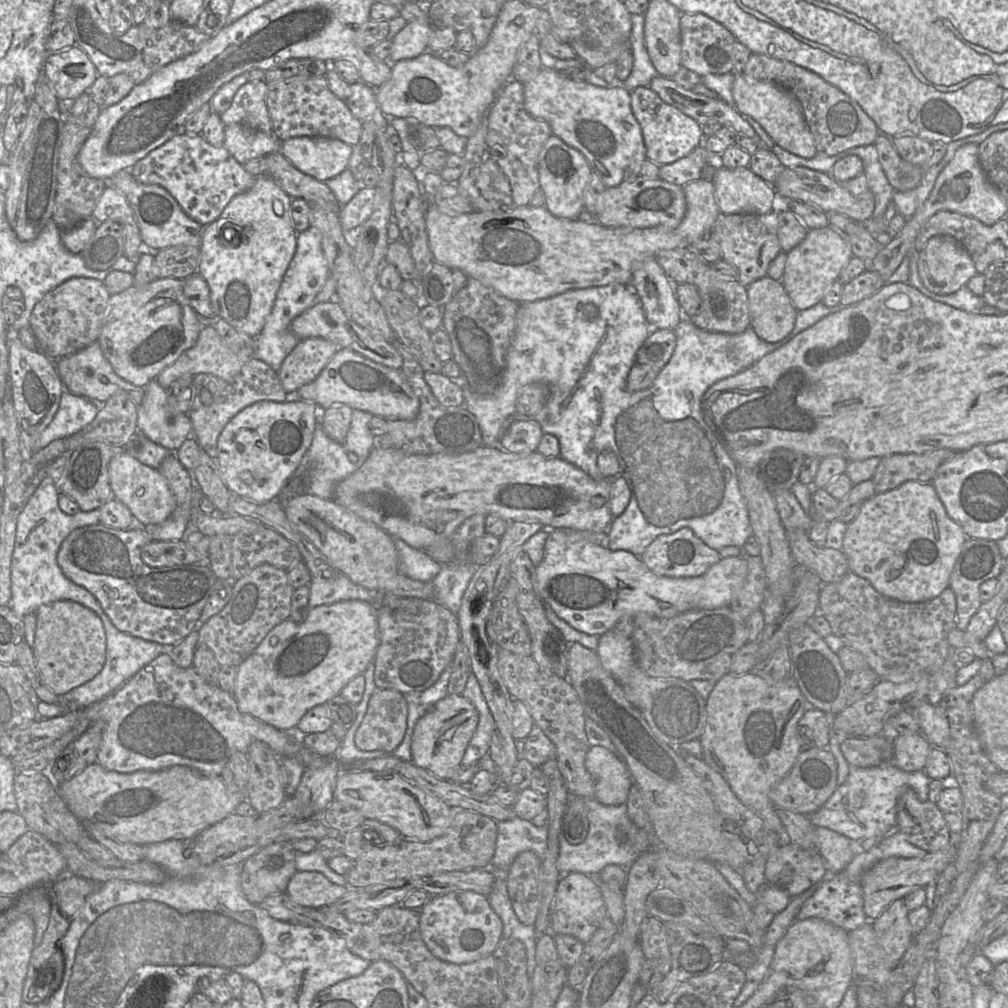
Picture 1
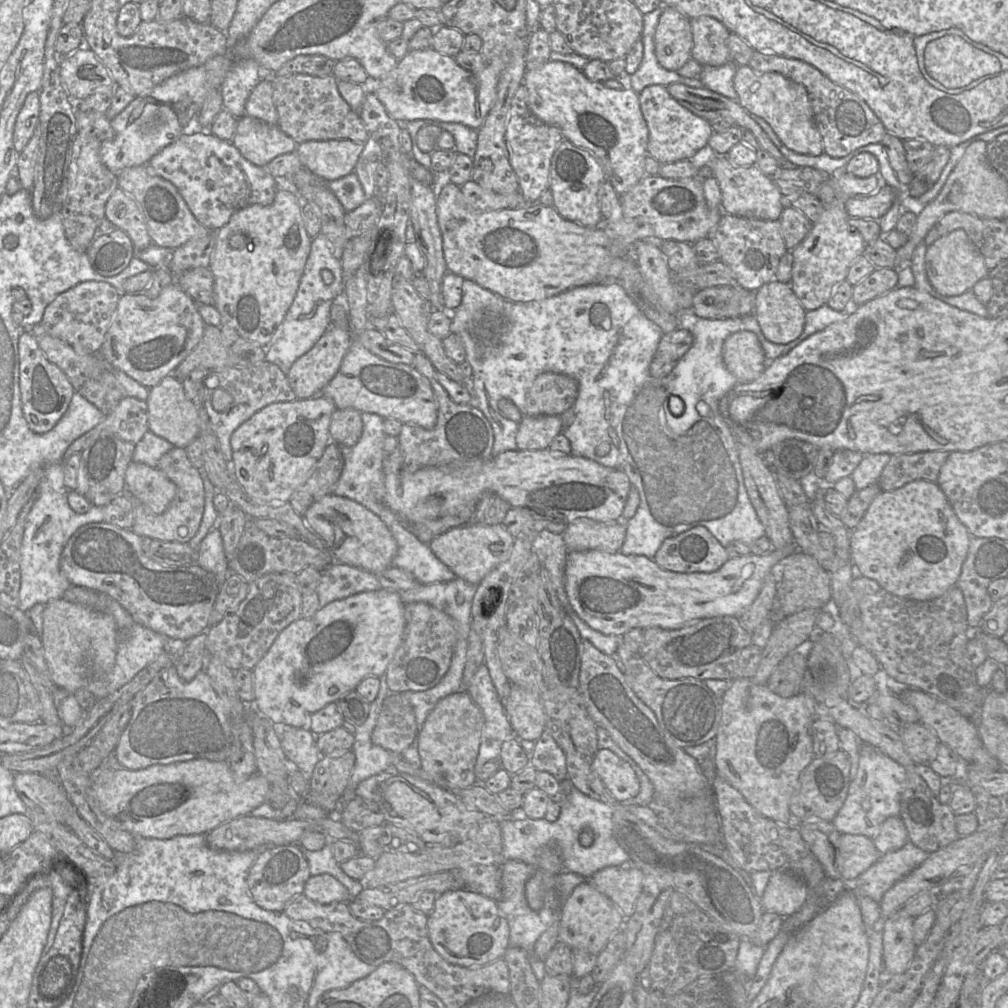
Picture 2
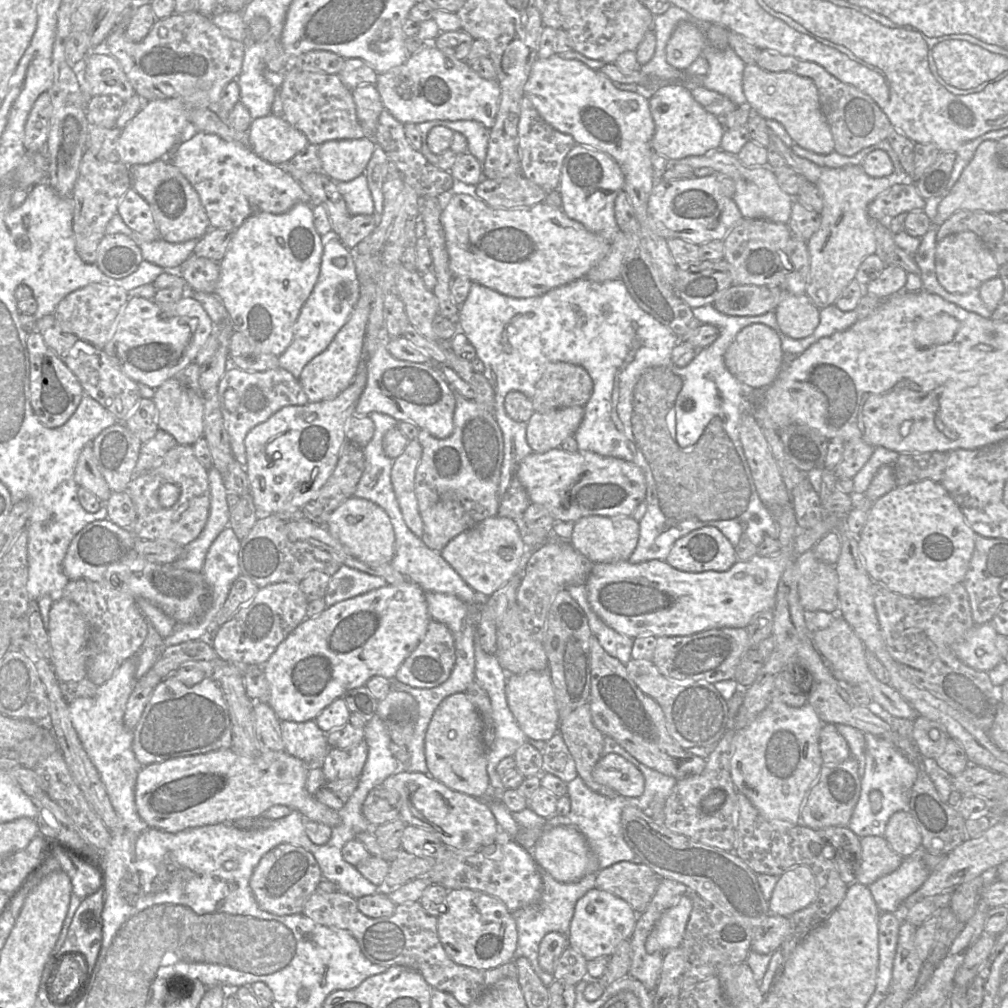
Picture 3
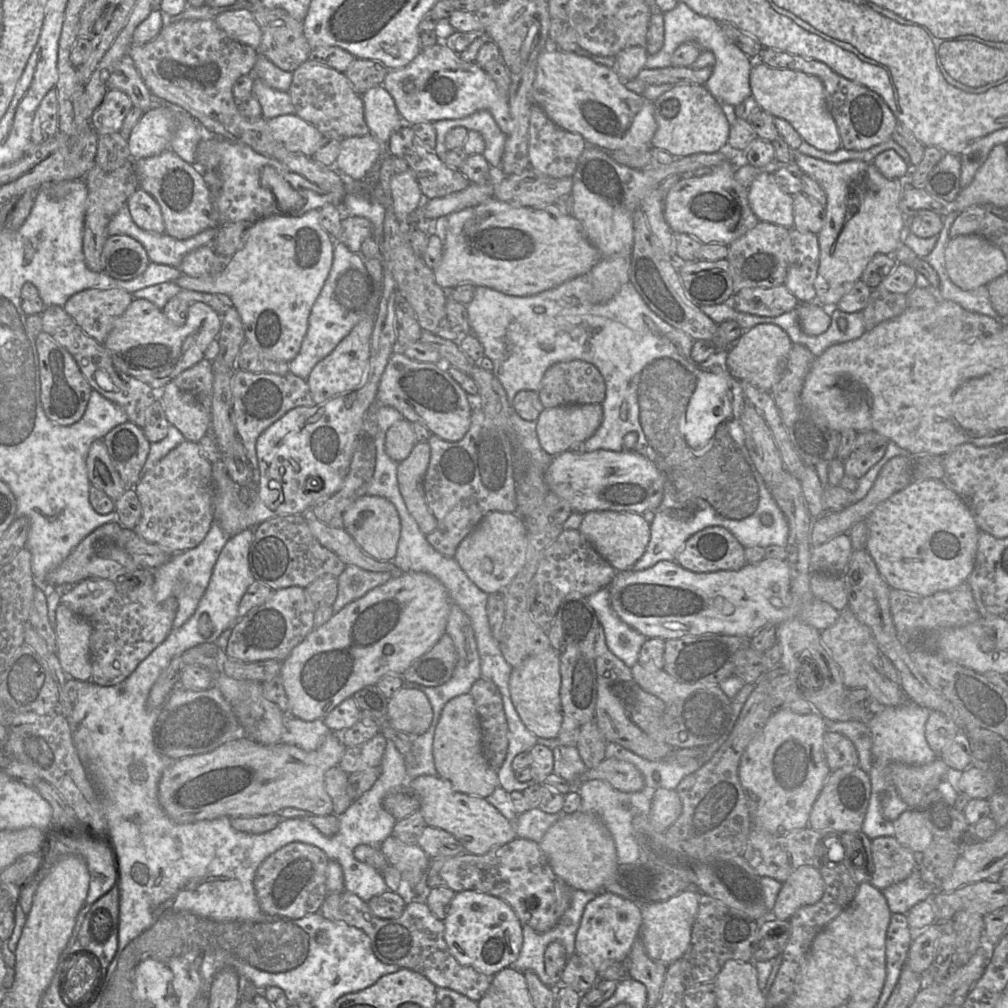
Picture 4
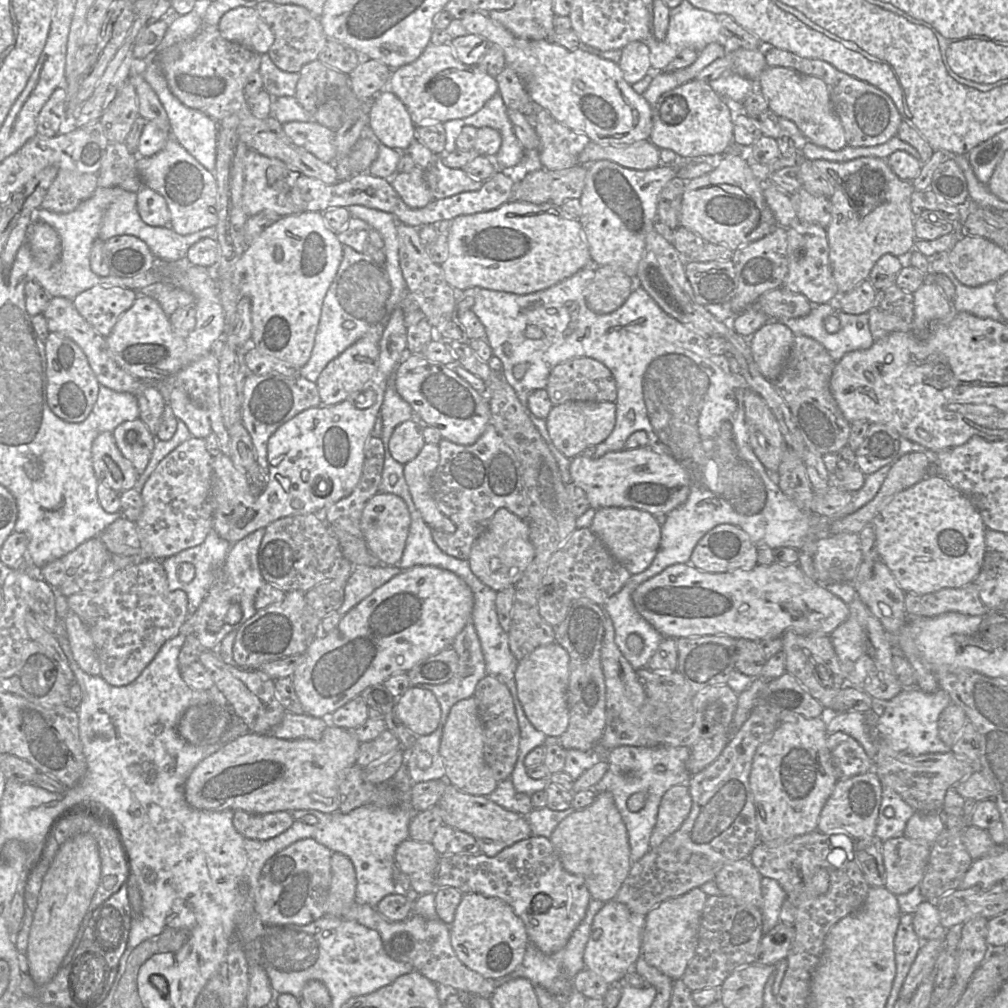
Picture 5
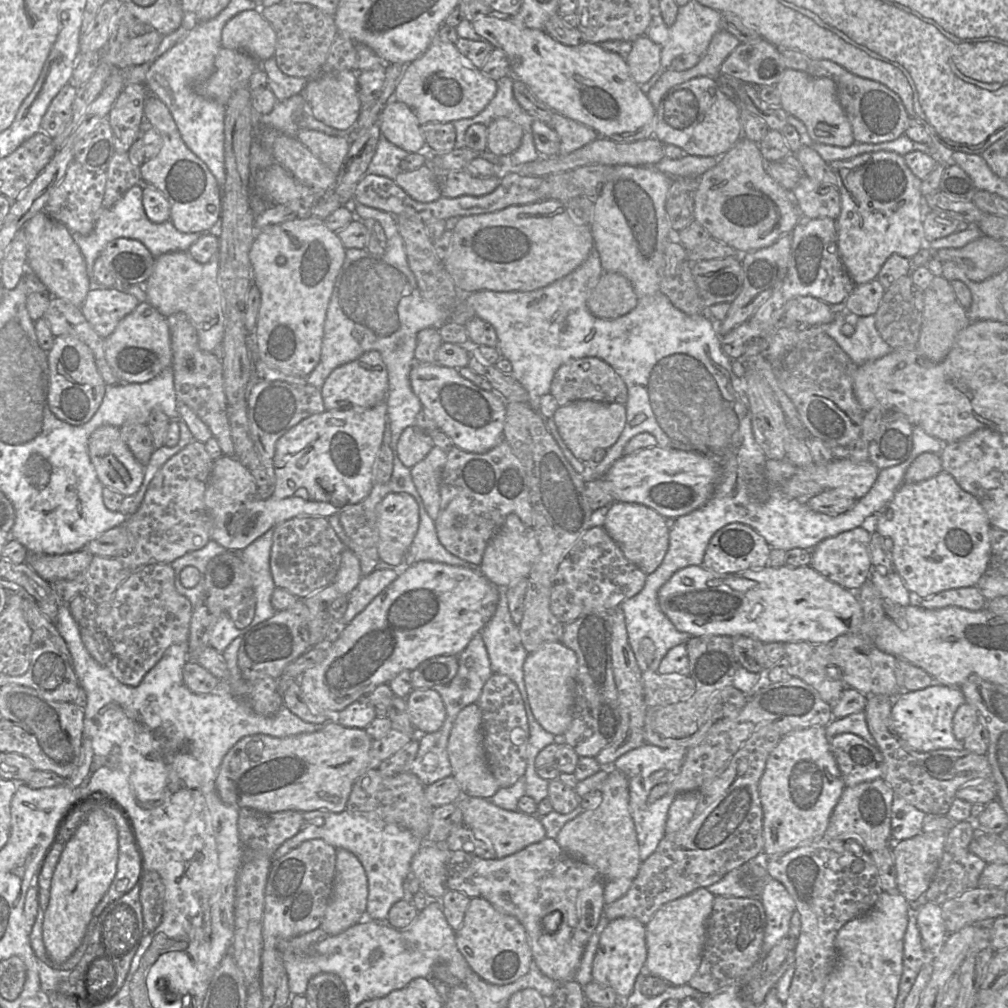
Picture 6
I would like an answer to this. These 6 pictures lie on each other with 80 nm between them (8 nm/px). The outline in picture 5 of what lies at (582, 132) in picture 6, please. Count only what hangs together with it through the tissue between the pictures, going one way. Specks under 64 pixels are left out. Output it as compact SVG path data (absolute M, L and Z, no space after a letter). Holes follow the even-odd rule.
M539 105L536 106L534 122L540 140L537 151L543 169L560 171L577 166L578 156L591 142L590 138L559 123Z

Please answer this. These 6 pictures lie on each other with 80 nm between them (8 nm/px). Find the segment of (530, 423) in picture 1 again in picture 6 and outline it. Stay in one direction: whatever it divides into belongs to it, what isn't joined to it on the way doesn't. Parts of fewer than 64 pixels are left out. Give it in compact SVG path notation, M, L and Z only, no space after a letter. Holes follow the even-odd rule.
M579 400L559 406L553 420L560 437L575 458L587 462L593 458L596 451L606 451L616 443L626 424L626 408L620 403Z

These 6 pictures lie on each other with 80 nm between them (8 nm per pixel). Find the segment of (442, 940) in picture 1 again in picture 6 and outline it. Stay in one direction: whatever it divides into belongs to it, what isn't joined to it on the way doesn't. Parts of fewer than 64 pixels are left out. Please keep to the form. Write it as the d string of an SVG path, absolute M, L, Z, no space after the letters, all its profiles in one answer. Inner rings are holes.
M471 898L463 923L455 932L455 942L471 969L491 984L511 984L527 974L534 964L522 924L484 898Z

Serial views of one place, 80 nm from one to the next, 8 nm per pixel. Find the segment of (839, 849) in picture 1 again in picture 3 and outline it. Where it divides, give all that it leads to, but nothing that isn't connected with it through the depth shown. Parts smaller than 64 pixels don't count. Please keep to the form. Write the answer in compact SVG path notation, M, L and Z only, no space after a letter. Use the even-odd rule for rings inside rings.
M866 836L860 839L862 861L855 873L856 883L869 886L879 878L894 872L904 857L896 853L881 836Z

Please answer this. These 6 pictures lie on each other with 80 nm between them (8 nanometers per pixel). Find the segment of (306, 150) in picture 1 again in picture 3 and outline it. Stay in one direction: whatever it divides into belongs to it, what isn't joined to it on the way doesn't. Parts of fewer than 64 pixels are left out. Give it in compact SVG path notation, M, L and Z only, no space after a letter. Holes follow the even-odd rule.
M370 137L324 142L319 145L322 172L336 182L353 180L364 174L376 145Z

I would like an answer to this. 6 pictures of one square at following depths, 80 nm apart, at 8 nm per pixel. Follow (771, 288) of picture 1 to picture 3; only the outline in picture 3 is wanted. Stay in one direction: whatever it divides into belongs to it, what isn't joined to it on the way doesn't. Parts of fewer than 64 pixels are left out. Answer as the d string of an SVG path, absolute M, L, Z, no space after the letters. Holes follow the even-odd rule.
M784 291L774 310L779 332L792 339L806 338L819 324L818 309L807 295Z

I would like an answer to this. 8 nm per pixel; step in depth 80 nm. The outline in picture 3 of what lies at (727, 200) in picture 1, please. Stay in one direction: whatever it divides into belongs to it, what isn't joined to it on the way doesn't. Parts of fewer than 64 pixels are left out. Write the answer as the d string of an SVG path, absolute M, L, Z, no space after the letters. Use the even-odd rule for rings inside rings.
M717 149L701 156L689 156L671 164L687 165L693 169L711 168L718 174L729 177L734 182L733 201L742 217L746 219L766 220L787 224L793 203L793 197L784 193L779 187L774 173L763 167L744 166L735 155Z

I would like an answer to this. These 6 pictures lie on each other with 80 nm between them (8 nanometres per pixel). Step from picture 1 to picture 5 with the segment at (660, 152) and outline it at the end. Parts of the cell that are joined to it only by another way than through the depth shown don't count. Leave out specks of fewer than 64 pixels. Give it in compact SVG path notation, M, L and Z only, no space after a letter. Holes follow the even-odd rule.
M693 79L662 94L652 105L653 129L649 140L657 148L672 150L680 157L720 155L734 144L736 108L720 97L708 82Z

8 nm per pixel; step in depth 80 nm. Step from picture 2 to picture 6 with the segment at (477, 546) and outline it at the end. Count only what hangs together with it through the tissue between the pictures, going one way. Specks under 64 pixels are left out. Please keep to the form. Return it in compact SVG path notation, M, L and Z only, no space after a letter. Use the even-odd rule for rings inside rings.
M513 513L507 515L500 530L487 544L478 570L495 586L506 590L518 580L527 577L540 554L537 536Z

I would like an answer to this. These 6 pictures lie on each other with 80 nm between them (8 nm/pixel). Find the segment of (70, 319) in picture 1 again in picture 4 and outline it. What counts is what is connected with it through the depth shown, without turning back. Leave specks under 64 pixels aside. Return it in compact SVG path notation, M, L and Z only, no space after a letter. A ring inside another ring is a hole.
M90 288L72 295L63 308L88 336L94 338L98 343L104 344L113 325L133 299L132 294L122 289Z

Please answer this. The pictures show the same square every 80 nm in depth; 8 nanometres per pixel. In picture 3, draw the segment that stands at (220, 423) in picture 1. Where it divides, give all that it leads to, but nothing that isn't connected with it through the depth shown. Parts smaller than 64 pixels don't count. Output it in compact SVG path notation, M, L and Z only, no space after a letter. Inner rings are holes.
M230 366L218 383L218 396L234 390L237 395L237 408L234 411L222 409L224 426L229 435L232 451L236 459L245 467L245 437L258 424L268 420L274 413L286 406L302 406L309 403L299 380L281 367L262 372L245 371Z

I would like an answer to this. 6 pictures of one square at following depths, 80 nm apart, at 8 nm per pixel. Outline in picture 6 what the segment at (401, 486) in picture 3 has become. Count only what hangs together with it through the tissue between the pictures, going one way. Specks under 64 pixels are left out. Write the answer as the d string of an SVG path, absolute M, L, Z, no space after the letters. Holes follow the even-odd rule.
M434 445L422 461L410 468L412 480L424 508L434 521L440 513L440 481L446 461L447 452Z

